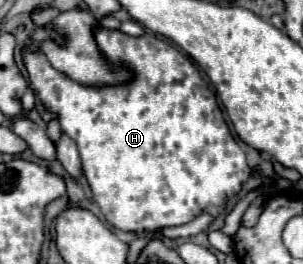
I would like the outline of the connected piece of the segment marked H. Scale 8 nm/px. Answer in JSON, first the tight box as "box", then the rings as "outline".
{"box":[25,28,251,232],"outline":[[[99,28],[95,30],[95,40],[107,60],[123,64],[135,72],[131,84],[109,88],[77,84],[57,72],[37,50],[25,54],[25,66],[41,102],[57,114],[61,130],[75,140],[93,200],[107,222],[123,232],[157,230],[187,224],[209,204],[225,206],[227,198],[233,198],[241,190],[241,184],[249,178],[251,170],[245,162],[245,152],[235,142],[221,108],[217,106],[215,92],[203,82],[199,70],[181,50],[151,32],[133,38],[119,30]]]}

